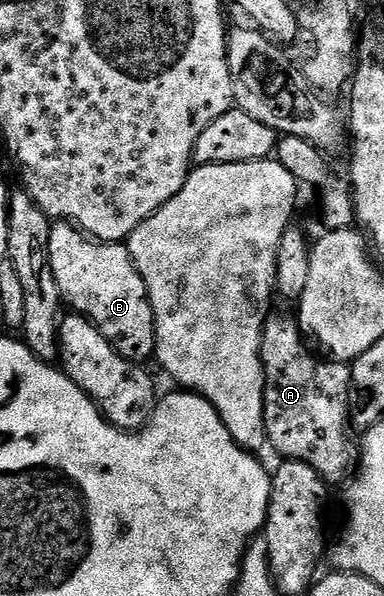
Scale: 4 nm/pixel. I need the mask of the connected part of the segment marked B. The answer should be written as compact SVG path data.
M54 222L50 225L48 254L62 299L74 307L71 309L77 315L91 320L106 341L131 364L142 364L154 356L156 326L152 302L125 243L104 244L69 222Z

